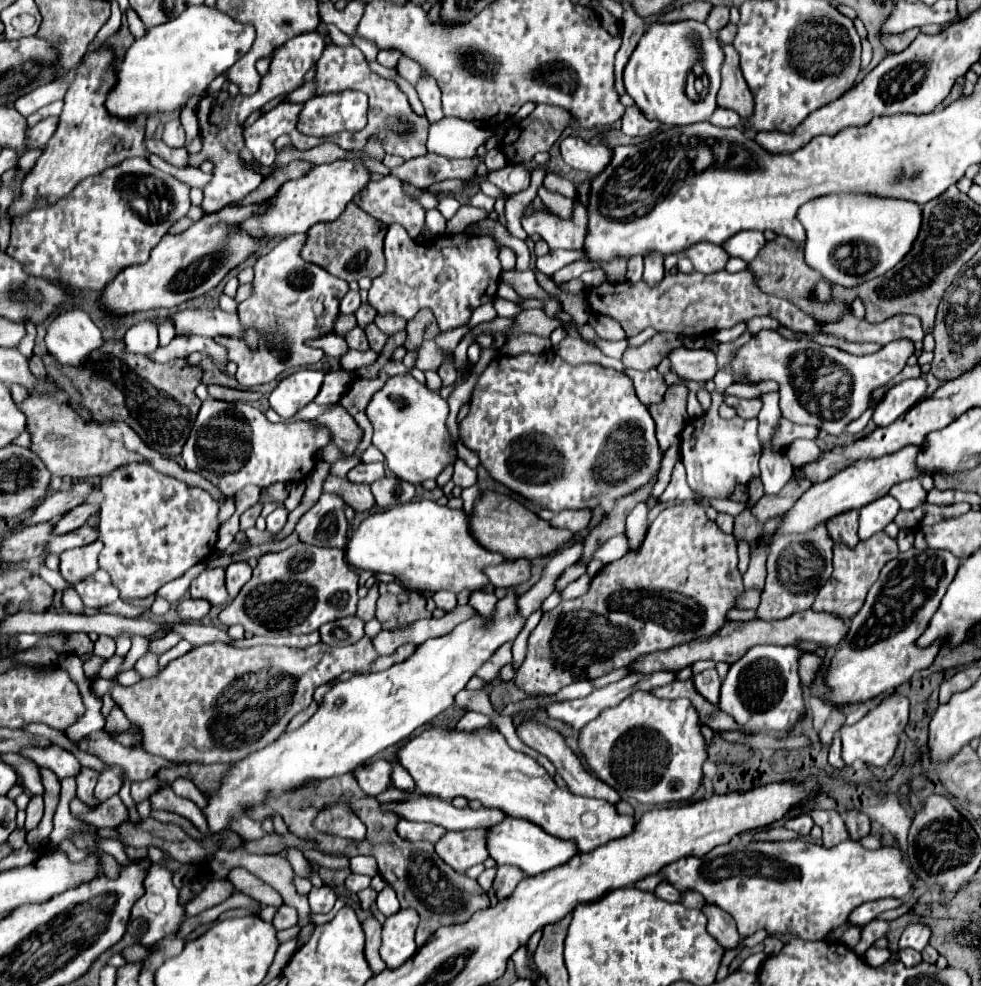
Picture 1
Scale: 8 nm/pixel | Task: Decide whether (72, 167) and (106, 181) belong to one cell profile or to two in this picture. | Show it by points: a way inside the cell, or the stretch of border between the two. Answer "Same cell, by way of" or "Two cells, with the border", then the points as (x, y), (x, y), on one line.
Two cells, with the border (10, 216), (53, 205), (59, 198), (68, 196), (69, 192), (72, 192), (81, 180), (96, 176), (107, 168), (115, 167), (127, 158), (147, 157)

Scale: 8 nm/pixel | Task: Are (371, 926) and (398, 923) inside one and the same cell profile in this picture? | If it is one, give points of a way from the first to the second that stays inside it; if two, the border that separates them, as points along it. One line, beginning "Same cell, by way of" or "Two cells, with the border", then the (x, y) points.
Two cells, with the border (382, 925), (382, 944), (380, 947), (380, 955), (383, 959), (383, 962), (386, 964), (386, 969)

